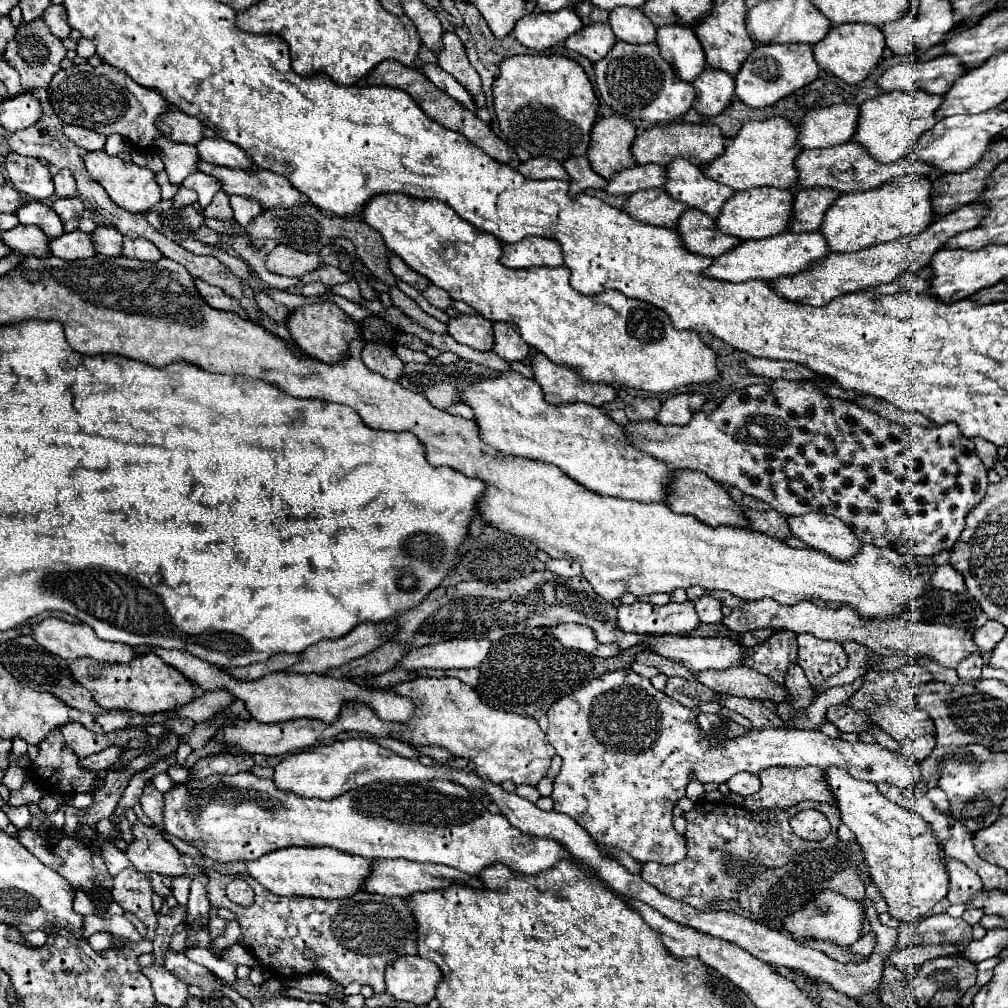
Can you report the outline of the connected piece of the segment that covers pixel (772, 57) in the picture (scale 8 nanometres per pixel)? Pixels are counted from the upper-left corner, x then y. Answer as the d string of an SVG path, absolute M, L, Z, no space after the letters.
M761 44L743 62L735 76L737 98L751 108L767 108L789 96L791 92L811 84L819 74L819 66L813 60L813 48L809 44Z

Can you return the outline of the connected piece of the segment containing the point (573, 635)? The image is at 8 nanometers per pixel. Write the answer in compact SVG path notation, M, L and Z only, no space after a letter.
M557 624L549 626L549 630L565 648L575 648L591 654L599 646L591 628L583 624Z

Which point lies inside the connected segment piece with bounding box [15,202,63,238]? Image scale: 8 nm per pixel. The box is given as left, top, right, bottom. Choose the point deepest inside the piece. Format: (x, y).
(37, 213)

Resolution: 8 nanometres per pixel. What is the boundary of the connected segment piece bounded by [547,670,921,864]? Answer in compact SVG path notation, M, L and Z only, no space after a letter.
M609 670L599 678L591 680L583 688L563 696L555 702L549 712L549 728L547 740L555 748L555 754L561 756L563 766L553 784L553 810L571 816L587 834L605 846L617 846L631 854L637 862L659 862L659 864L675 864L685 858L687 846L685 838L675 832L671 818L673 808L679 798L685 796L685 788L691 780L707 782L727 782L737 772L759 774L771 766L817 766L817 768L843 768L857 780L873 782L873 784L891 784L897 788L915 786L921 780L919 762L907 760L897 752L889 752L879 744L863 744L863 742L843 742L837 738L829 738L819 730L797 730L797 728L765 728L751 730L743 738L727 740L723 744L711 742L697 724L697 712L685 708L683 704L669 698L665 692L653 688L653 684L635 674L633 670Z

